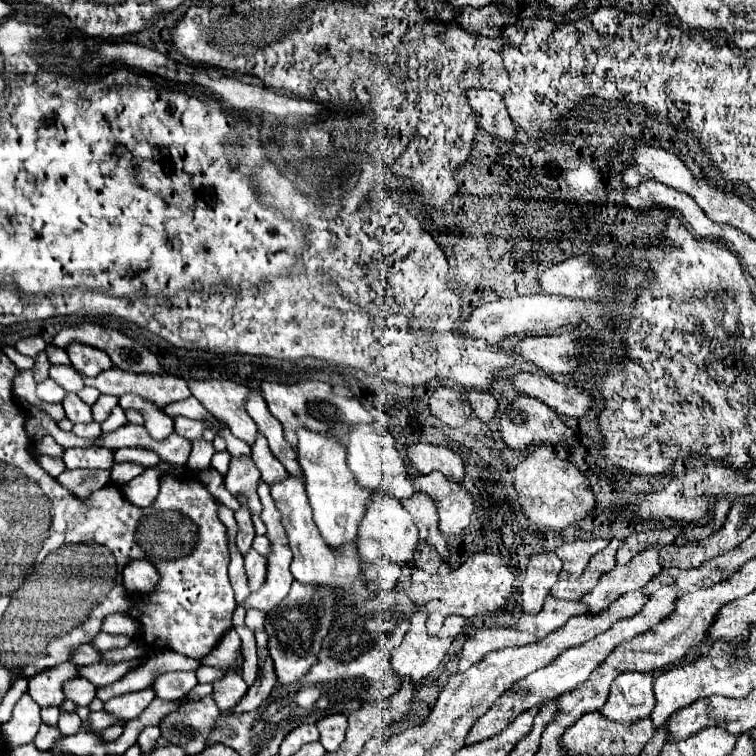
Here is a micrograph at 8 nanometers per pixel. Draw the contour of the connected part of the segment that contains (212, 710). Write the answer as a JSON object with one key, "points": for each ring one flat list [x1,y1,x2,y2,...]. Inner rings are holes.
{"points":[[205,696,197,702,187,702,179,710,167,714,159,724,161,736,183,748,185,754,199,754,209,746,211,728,221,716,213,696]]}

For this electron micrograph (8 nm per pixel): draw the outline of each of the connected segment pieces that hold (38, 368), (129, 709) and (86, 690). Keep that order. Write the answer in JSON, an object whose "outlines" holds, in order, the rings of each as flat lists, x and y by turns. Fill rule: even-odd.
{"outlines":[[[41,352,41,354,35,358,35,366,33,366,35,382,43,382,43,380,49,376,49,368,51,368,51,362,49,362,47,354]],[[145,688,127,696,117,696,115,700,107,700,105,710,123,720,131,720,131,718,137,718,149,706,153,698,155,698,153,688]],[[75,678,63,684,63,692,69,700,73,700,77,706,89,706,95,698,95,686,85,678]]]}

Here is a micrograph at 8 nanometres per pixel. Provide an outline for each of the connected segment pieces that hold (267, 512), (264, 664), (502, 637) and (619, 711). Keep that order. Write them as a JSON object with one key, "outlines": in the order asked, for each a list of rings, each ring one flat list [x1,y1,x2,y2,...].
{"outlines":[[[259,484,257,488,257,494,259,494,259,500,263,504,263,522,267,526,267,536,271,540,271,556,269,556,269,564,267,564,267,580,265,584,261,586,261,590,257,590,255,594,251,594,243,606,245,608,259,608,263,612,271,612,273,608,277,608,281,604,281,600,289,594,289,588,291,588,291,582,293,582,293,576,291,576,291,570,289,570,289,564,291,564,291,548,289,548,289,538,287,538,287,532,285,532,285,526,281,522,281,510,275,506,275,500,271,498,269,494,269,486,267,484]],[[255,630,255,638,257,638,257,656,259,656,259,676,255,678,255,682,247,690,247,694,231,710,227,710,229,714,243,714,243,712,259,708,261,702,267,700,267,696,271,694,271,690,275,686,275,670,273,670,273,660,267,652,265,630]],[[487,628,479,630,475,636,465,640,459,658,459,670,467,670,491,650,501,650,507,646,521,646,521,632,517,628]],[[623,672,611,684,609,696,601,714,613,722,635,724,651,714,653,704,653,674]]]}

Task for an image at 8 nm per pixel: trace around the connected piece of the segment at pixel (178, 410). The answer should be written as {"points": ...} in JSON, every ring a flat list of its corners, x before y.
{"points":[[193,396,183,400,183,402,175,402,175,404,169,404,167,408,163,408,163,412,169,416,169,418,175,418,175,416,185,416,185,418,195,418,195,420,207,420,211,422,211,428,217,430,221,424,215,420,215,418,207,411]]}

